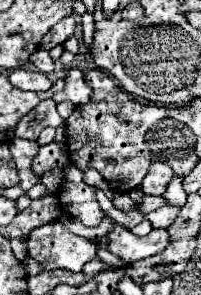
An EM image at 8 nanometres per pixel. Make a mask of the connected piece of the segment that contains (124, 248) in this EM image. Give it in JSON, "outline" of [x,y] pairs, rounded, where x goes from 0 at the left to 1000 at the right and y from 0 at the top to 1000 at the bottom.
{"outline":[[[572,763],[542,790],[542,851],[592,864],[622,892],[672,892],[771,858],[801,858],[851,824],[831,776],[761,776],[731,803],[682,803],[642,776]]]}

